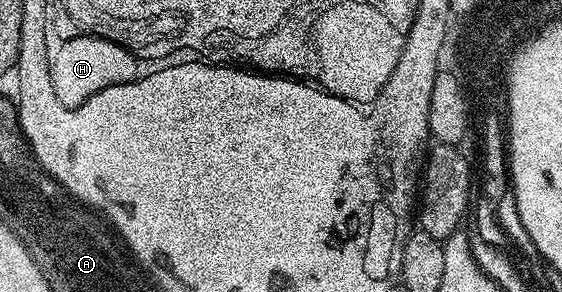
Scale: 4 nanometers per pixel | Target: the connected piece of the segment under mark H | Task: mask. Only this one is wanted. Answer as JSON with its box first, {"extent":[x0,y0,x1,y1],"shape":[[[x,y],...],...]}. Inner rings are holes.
{"extent":[48,36,138,108],"shape":[[[79,36],[53,43],[48,49],[50,78],[54,94],[64,108],[76,108],[86,98],[106,90],[106,86],[118,86],[137,79],[136,64],[138,57],[122,45],[101,36]]]}

